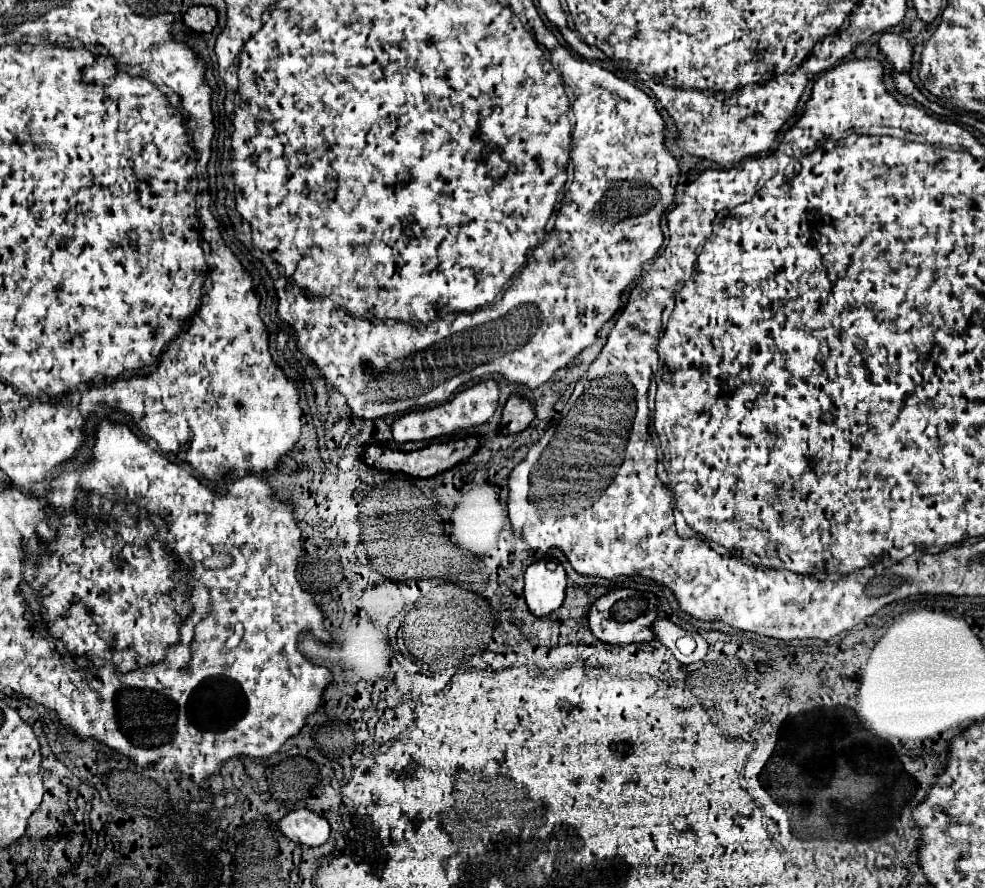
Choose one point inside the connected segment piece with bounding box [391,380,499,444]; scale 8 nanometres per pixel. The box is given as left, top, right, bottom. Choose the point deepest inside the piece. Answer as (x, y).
(474, 406)

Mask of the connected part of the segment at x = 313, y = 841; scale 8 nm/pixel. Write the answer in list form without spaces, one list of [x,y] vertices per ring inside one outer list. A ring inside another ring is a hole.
[[[293,810],[279,822],[281,832],[303,846],[321,846],[329,838],[329,822],[311,810]]]

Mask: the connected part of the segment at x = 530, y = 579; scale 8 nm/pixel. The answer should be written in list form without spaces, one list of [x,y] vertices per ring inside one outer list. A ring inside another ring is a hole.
[[[543,558],[525,572],[525,600],[535,616],[547,616],[565,600],[567,572],[561,562]]]

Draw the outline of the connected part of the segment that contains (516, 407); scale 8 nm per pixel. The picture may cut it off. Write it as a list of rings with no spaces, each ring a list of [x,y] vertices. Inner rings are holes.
[[[511,394],[511,398],[505,404],[505,410],[503,410],[503,420],[501,420],[503,432],[517,434],[517,432],[525,430],[533,420],[535,420],[533,404],[527,398],[523,398],[521,394]]]

